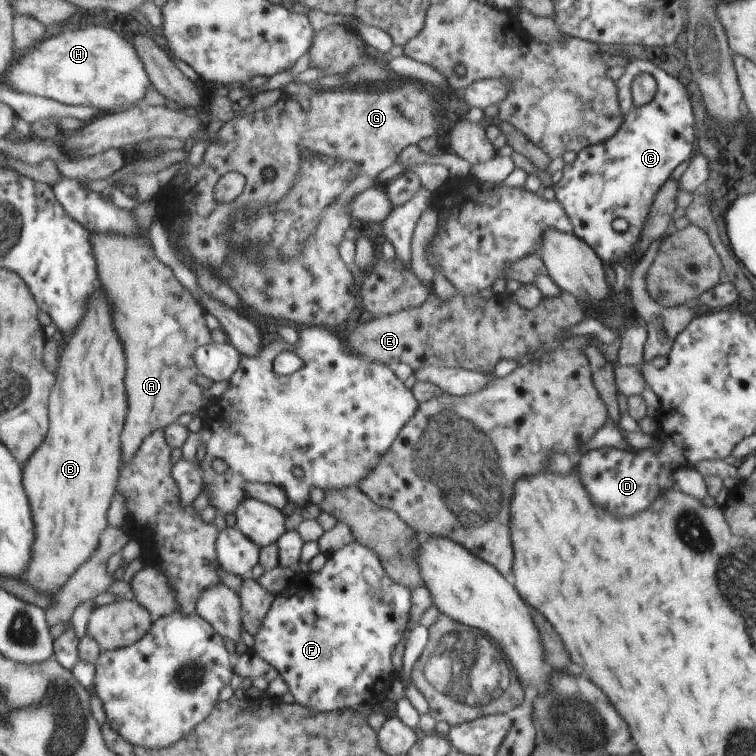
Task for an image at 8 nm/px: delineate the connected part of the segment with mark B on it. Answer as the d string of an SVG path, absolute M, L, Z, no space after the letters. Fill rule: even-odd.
M103 288L90 297L86 312L85 320L79 324L61 356L57 388L53 388L49 404L49 440L45 440L41 452L37 452L37 456L33 456L23 466L24 486L36 518L36 542L30 568L21 580L50 598L55 598L57 592L72 579L73 574L98 550L101 536L108 528L107 512L113 494L119 490L123 468L122 433L129 412L128 390L125 388L125 348L113 326L113 305Z

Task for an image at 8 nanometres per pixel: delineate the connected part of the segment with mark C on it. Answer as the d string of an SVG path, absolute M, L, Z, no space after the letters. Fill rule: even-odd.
M632 59L623 67L625 72L619 80L615 81L618 106L622 113L621 127L616 134L609 138L609 141L583 148L577 153L573 162L565 163L561 180L551 187L555 191L555 200L563 206L568 221L572 224L572 234L588 248L591 248L602 263L610 266L611 263L618 262L629 268L630 254L646 220L649 204L652 204L655 192L669 179L675 166L679 166L681 162L691 156L695 134L693 134L693 114L691 114L687 94L675 78L665 74L650 60ZM641 72L649 72L655 78L657 92L651 102L640 108L633 108L629 86L631 86L631 80ZM616 218L623 218L627 221L628 226L625 232L615 232L611 228L611 222Z

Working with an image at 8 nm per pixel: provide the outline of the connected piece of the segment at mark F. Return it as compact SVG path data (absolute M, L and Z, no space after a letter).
M352 541L336 552L327 555L325 564L321 566L318 572L307 571L303 575L303 580L287 586L287 590L275 596L271 607L261 620L260 628L252 636L253 638L253 654L259 656L266 664L269 664L276 672L281 680L287 685L289 695L293 697L293 701L301 707L311 709L312 712L323 713L330 711L345 711L346 709L355 709L359 705L367 704L375 706L381 703L381 694L385 694L385 690L389 688L389 684L395 680L393 676L393 668L391 668L391 656L397 644L401 641L401 636L405 632L405 624L409 620L409 592L403 586L397 586L397 582L391 582L387 578L387 572L381 570L379 560L373 554L372 550L365 545Z

